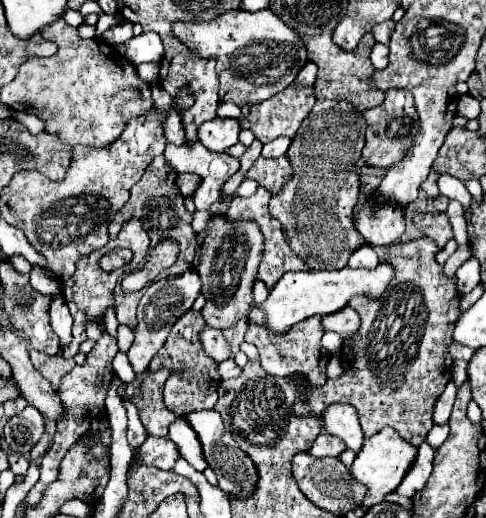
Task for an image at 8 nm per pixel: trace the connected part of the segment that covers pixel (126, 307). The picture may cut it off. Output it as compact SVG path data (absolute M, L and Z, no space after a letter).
M120 291L114 293L114 309L116 309L116 317L118 317L118 323L120 325L128 325L130 329L136 327L136 307L138 307L138 301L140 301L140 293L134 293L134 295L128 295L124 297Z

